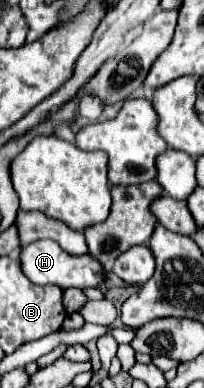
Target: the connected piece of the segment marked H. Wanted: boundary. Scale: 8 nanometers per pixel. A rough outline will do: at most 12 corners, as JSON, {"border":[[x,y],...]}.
{"border":[[52,240],[20,250],[34,284],[96,286],[104,278],[90,254],[72,256]]}

